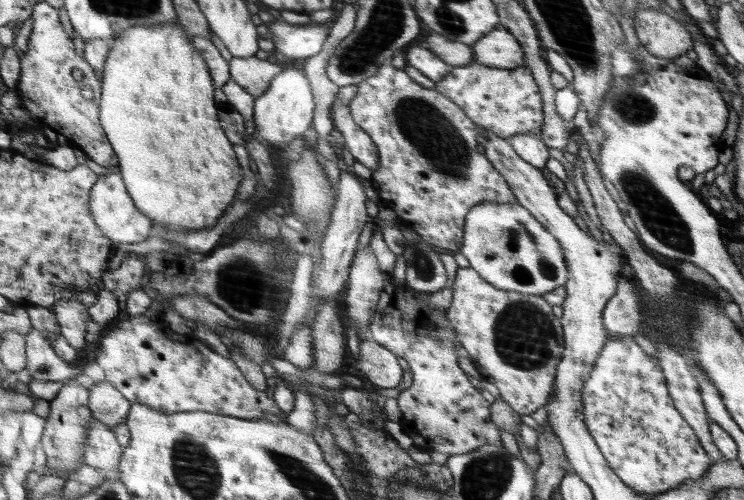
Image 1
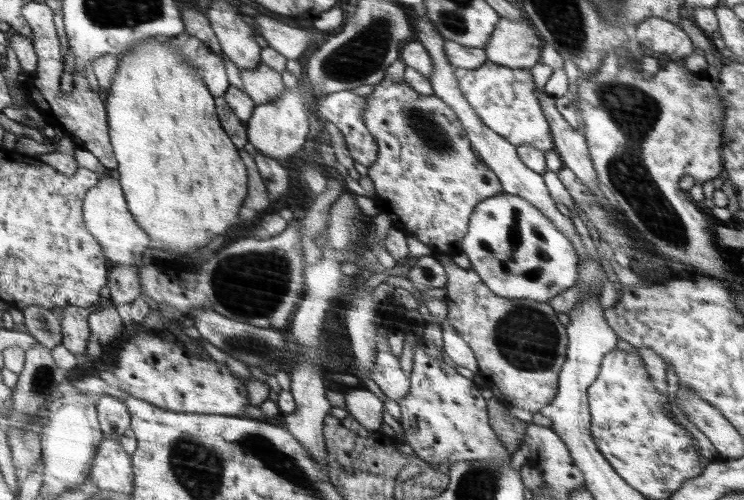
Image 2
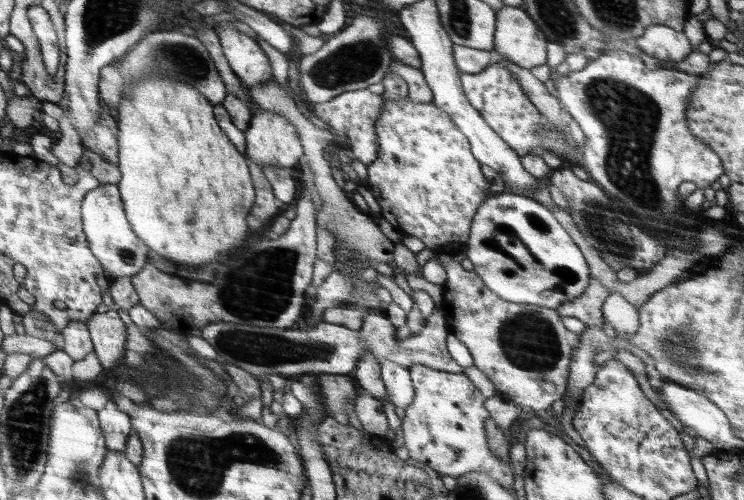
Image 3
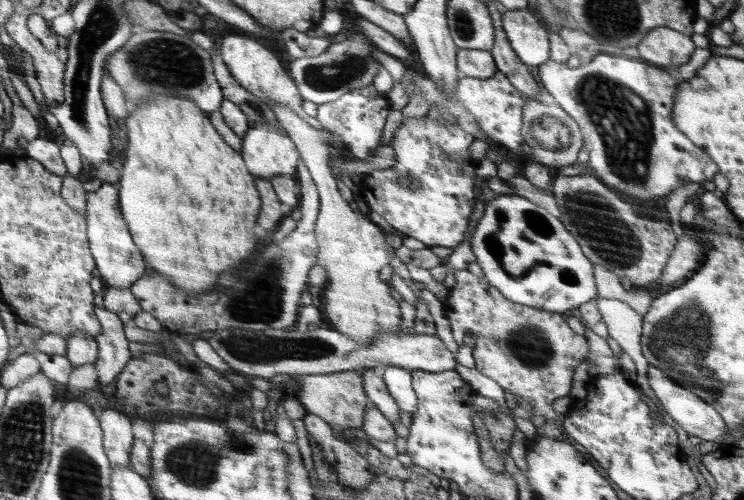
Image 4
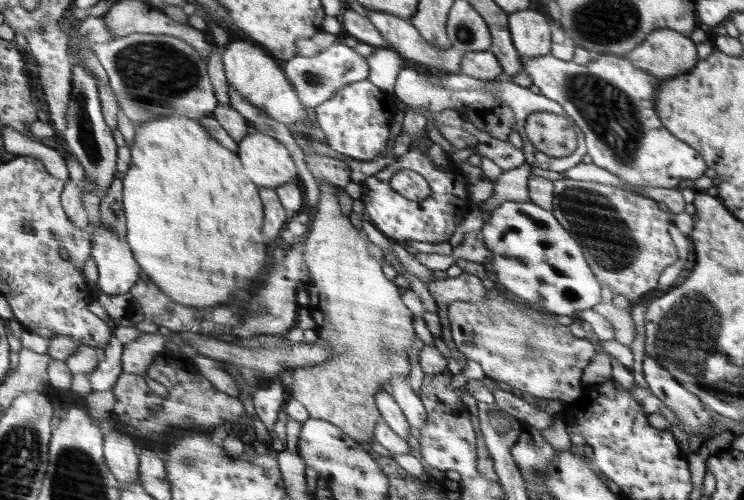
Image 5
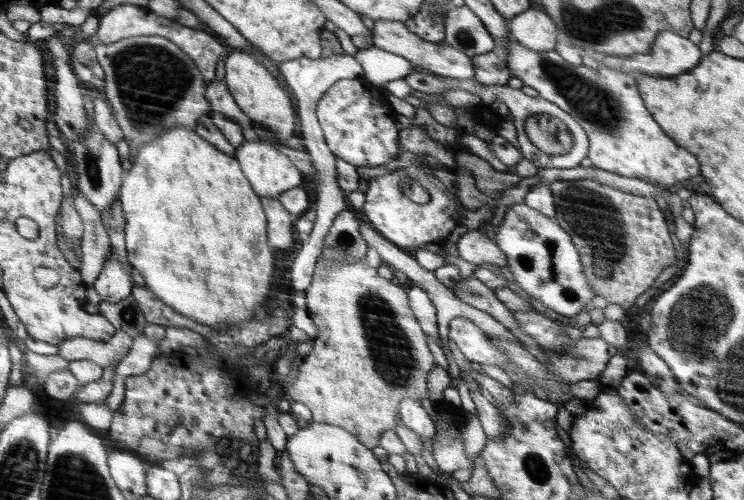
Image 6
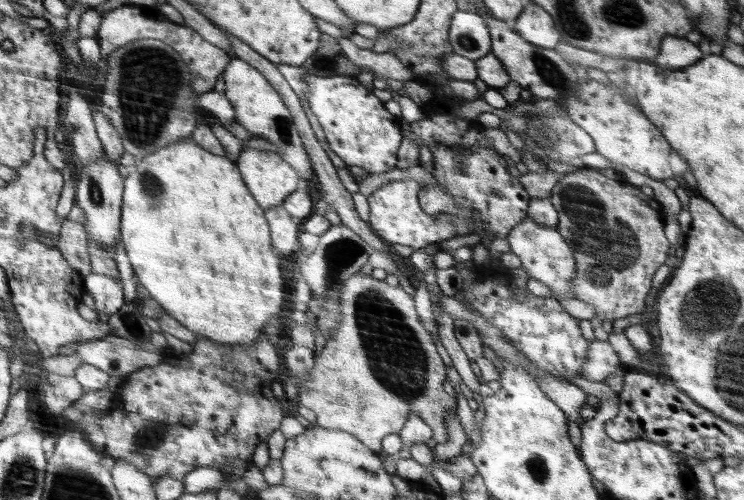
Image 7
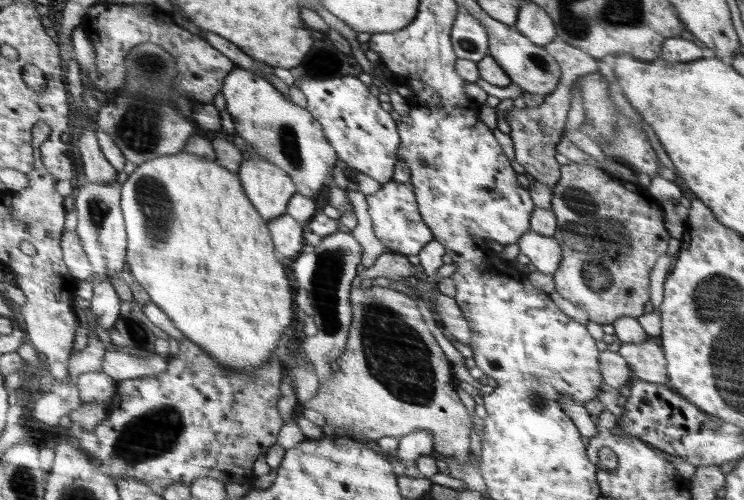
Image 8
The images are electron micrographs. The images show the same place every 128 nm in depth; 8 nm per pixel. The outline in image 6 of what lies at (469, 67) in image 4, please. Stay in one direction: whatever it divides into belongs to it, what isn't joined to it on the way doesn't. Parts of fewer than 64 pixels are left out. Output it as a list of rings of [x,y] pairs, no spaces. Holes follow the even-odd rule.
[[[496,50],[470,57],[474,68],[474,79],[485,85],[507,84],[512,76],[506,58]]]

